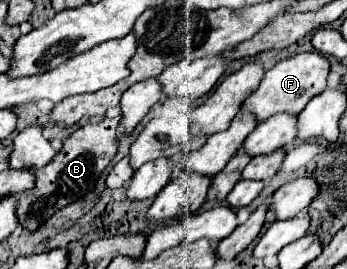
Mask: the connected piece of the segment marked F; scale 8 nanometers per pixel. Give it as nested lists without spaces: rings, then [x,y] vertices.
[[[315,51],[299,53],[295,57],[283,59],[273,69],[265,71],[259,89],[243,101],[241,109],[251,111],[255,115],[257,123],[261,123],[277,113],[299,115],[305,109],[305,105],[311,101],[311,97],[315,97],[317,93],[321,93],[321,89],[325,89],[327,75],[329,75],[329,61]]]

